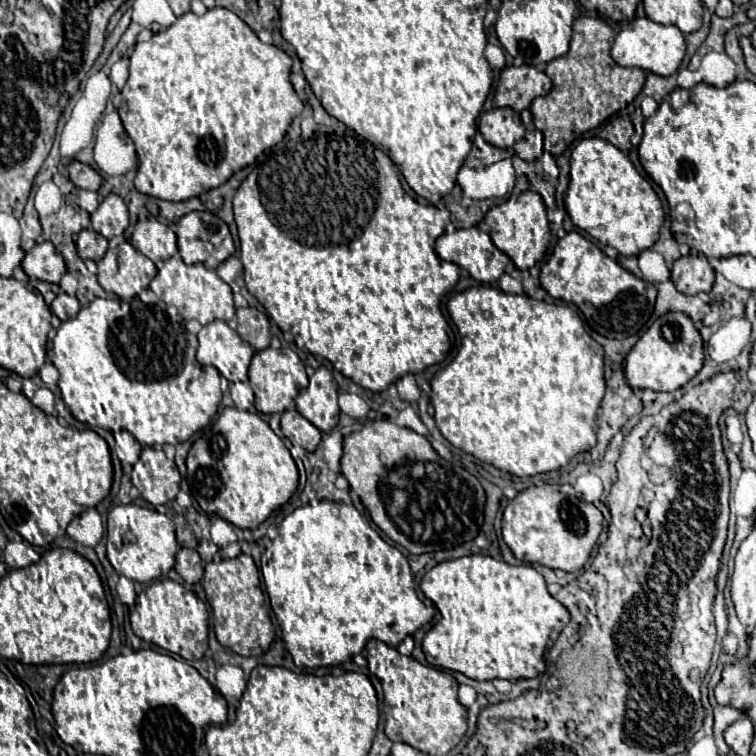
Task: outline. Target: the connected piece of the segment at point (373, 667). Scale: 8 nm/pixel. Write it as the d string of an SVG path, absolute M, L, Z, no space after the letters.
M376 639L368 641L366 659L368 659L370 673L380 679L380 685L384 689L384 715L386 715L384 731L390 741L408 743L426 755L446 755L452 747L460 743L460 739L466 733L466 709L460 705L458 695L456 695L458 681L450 673L434 669L434 667L426 667L412 657L404 657L394 647L388 647L386 643L376 641Z

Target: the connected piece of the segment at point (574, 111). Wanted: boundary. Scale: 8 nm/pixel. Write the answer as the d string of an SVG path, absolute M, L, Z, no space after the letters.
M578 17L574 21L574 33L570 51L546 65L546 75L552 79L552 91L544 97L536 97L530 105L534 127L544 135L544 151L558 157L564 149L582 133L598 127L604 119L626 107L642 91L646 71L628 69L614 63L610 49L614 43L614 31L600 17Z

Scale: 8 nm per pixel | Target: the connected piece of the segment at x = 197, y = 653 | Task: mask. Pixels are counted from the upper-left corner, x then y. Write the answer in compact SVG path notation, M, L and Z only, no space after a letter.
M172 579L154 581L138 597L129 614L134 633L146 643L154 643L166 651L178 653L186 661L200 659L208 649L208 611L196 593L184 589Z

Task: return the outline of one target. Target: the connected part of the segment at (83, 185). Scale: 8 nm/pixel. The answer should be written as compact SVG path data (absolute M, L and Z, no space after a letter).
M70 161L68 165L68 173L70 173L70 181L78 187L78 189L90 189L90 191L98 191L102 177L98 171L94 171L92 167L80 163L80 161Z

